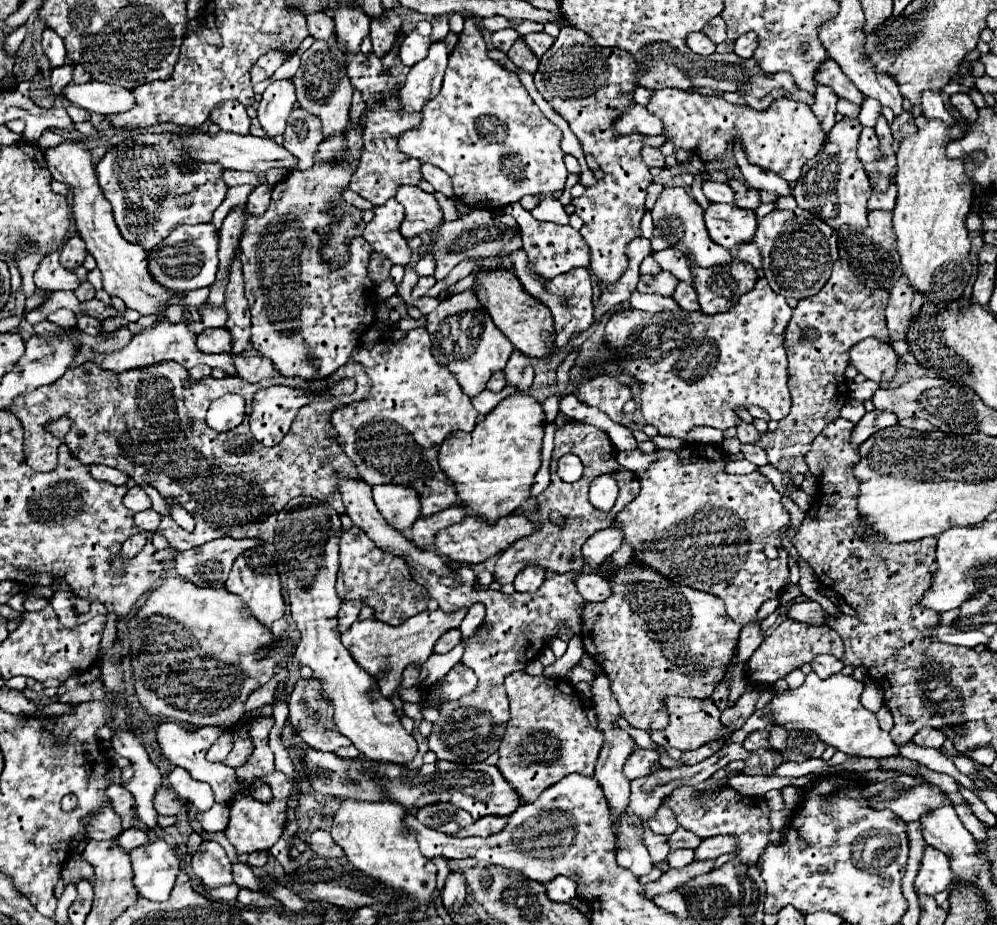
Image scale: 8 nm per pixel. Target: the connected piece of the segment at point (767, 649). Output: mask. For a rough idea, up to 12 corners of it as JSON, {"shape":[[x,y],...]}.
{"shape":[[785,619],[751,655],[747,677],[775,685],[817,655],[843,657],[829,627]]}

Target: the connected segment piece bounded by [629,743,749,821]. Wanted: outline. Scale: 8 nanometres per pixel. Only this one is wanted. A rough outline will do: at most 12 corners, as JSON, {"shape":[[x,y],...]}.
{"shape":[[741,743],[723,745],[709,759],[631,781],[629,809],[645,821],[673,787],[697,785],[735,759]]}

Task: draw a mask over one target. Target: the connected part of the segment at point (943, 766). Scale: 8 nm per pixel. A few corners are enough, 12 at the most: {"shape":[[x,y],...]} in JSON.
{"shape":[[915,743],[899,751],[931,771],[947,773],[953,779],[963,775],[937,749],[915,747]]}

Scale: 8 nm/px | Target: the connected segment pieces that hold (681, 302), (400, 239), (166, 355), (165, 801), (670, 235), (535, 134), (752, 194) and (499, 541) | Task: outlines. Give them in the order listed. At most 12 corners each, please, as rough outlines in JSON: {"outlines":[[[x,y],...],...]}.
{"outlines":[[[677,283],[673,299],[685,311],[697,311],[699,303],[691,285]],[[401,203],[375,207],[365,239],[393,265],[409,265]],[[165,319],[135,335],[125,349],[95,355],[121,373],[161,361],[199,363],[235,375],[229,353],[205,355],[185,323]],[[159,785],[153,803],[161,815],[177,815],[185,807],[167,785]],[[665,187],[651,211],[653,251],[683,247],[701,267],[729,263],[703,209]],[[465,15],[399,149],[487,211],[569,223],[563,133]],[[729,179],[735,191],[735,205],[741,209],[757,209],[761,195],[737,179]],[[525,515],[465,517],[435,539],[449,561],[475,565],[529,537]]]}

